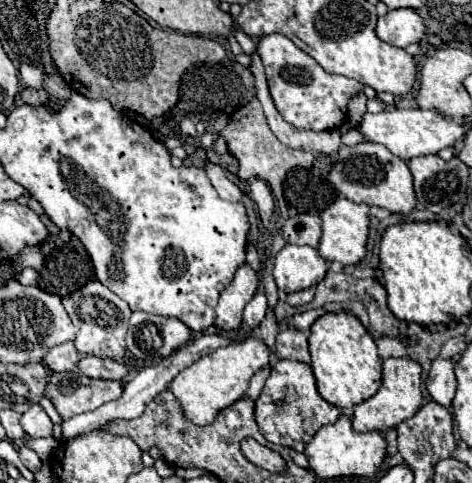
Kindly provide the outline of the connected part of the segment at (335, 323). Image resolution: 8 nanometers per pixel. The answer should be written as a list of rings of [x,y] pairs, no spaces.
[[[339,311],[319,317],[311,325],[309,351],[317,391],[327,403],[341,409],[351,409],[375,395],[381,387],[381,357],[377,355],[377,345],[371,333],[351,313]]]

